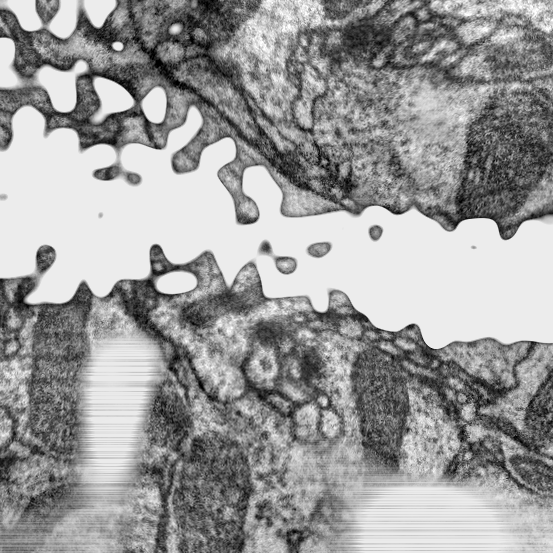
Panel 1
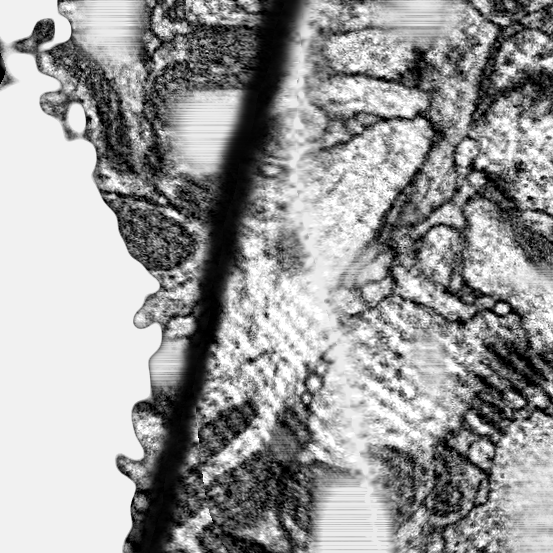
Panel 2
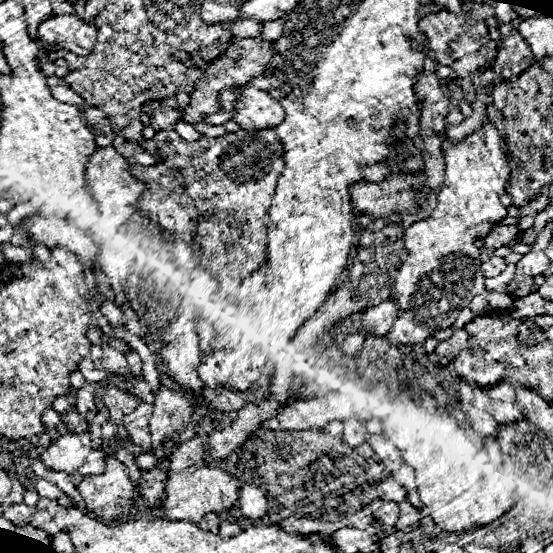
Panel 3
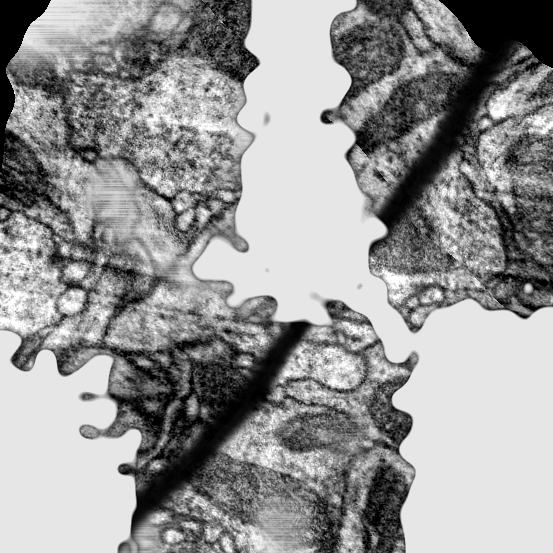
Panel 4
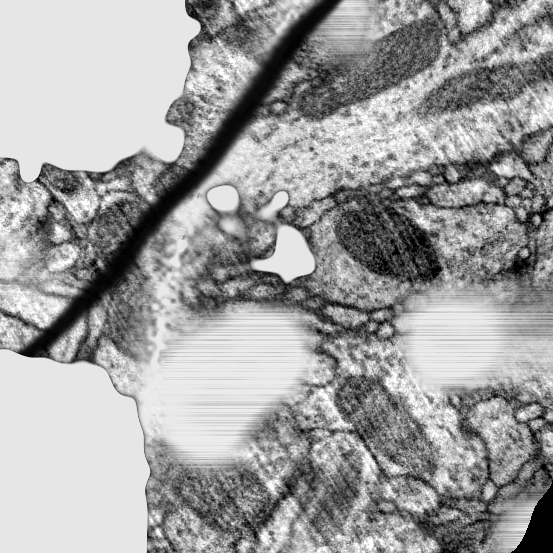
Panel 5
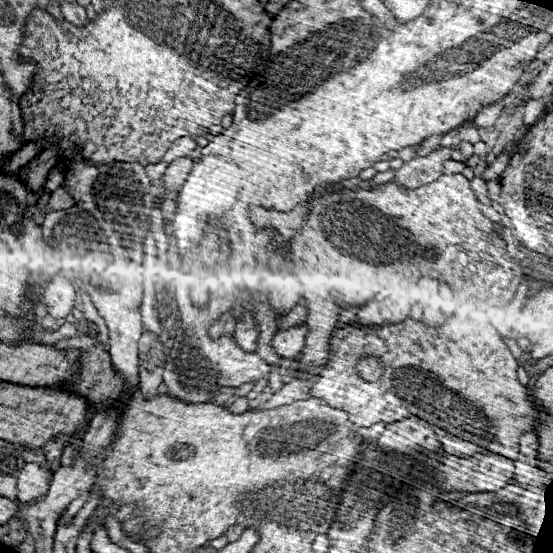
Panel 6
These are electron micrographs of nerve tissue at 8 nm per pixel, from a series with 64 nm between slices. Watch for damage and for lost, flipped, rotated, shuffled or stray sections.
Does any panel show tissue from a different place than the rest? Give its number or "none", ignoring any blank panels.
3

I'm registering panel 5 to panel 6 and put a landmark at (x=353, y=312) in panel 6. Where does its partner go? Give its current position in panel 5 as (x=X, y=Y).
(x=309, y=307)

